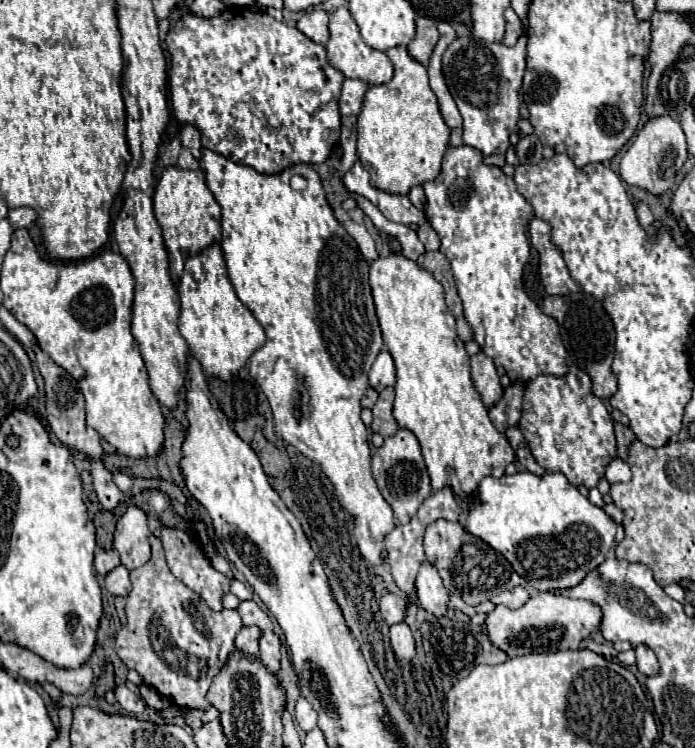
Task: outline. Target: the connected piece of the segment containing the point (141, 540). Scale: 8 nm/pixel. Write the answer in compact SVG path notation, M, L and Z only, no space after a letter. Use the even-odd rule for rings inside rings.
M131 505L125 515L117 521L115 527L115 549L121 555L121 563L133 571L141 565L145 565L151 557L151 547L149 547L149 537L151 529L147 525L147 515Z

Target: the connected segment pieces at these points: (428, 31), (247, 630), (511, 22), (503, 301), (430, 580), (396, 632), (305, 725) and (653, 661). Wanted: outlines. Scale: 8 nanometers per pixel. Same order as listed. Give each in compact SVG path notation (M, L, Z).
M419 17L417 19L417 35L415 39L407 45L409 55L419 61L421 65L429 63L429 57L433 53L433 47L437 45L439 33L437 33L437 23L433 19L427 17Z
M255 625L251 627L241 627L237 639L235 639L235 645L245 653L245 655L257 655L259 653L259 639L263 637L263 631Z
M511 7L505 11L505 21L507 21L507 31L505 31L503 43L505 45L515 45L519 35L521 35L521 21L519 21L517 13Z
M461 145L447 149L439 177L425 183L423 189L427 195L425 217L439 235L439 251L451 263L465 319L481 351L493 359L495 365L501 365L511 381L529 383L537 375L563 377L567 373L567 351L559 335L559 325L553 317L545 315L523 289L523 267L529 261L527 225L533 219L533 207L517 191L513 177L507 177L499 167L485 165L479 151Z
M423 563L423 567L419 569L415 587L417 587L419 605L427 613L435 617L443 617L449 611L449 593L443 587L443 581L439 579L439 573L435 571L435 567L431 567L429 563Z
M397 623L391 627L391 645L399 661L403 659L409 661L415 657L415 639L405 623Z
M299 697L297 707L295 707L295 717L303 731L311 731L313 727L317 727L317 713L313 711L311 703L305 697Z
M637 645L635 647L635 657L637 657L637 669L645 675L657 675L659 673L659 663L655 653L647 645Z

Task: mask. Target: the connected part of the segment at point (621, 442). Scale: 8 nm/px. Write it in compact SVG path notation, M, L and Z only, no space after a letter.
M615 423L615 437L617 437L617 455L619 455L619 459L625 461L629 445L635 441L635 433L629 427Z

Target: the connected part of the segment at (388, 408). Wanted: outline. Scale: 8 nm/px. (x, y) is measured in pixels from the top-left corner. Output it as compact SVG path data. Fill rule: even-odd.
M387 387L379 393L379 399L373 407L371 429L383 437L391 437L399 429L399 425L395 423L395 417L393 417L393 387Z

